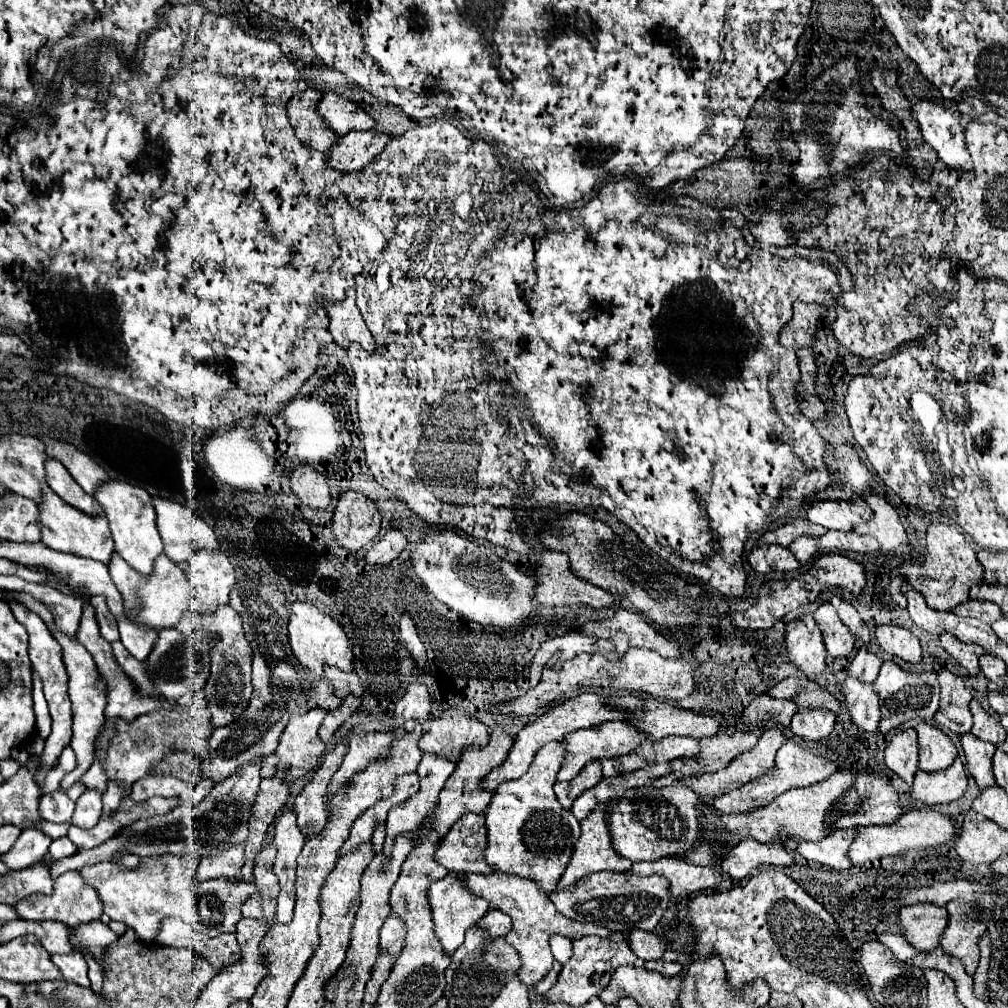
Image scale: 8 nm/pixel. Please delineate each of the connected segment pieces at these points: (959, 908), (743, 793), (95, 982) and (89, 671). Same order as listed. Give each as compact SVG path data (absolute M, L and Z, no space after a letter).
M947 903L949 911L949 925L941 937L941 947L945 953L955 955L965 965L969 975L975 973L979 963L977 939L987 931L985 923L977 923L973 919L973 907L965 907L965 903Z
M793 739L785 741L781 745L781 749L777 751L777 757L775 757L775 767L769 769L765 775L761 775L761 779L753 779L749 781L747 785L739 787L737 791L731 791L727 795L721 795L713 801L713 807L719 811L719 813L745 813L745 811L753 811L753 809L759 809L759 807L765 807L769 805L775 797L779 797L781 793L789 791L789 789L797 789L797 787L811 787L823 779L829 779L829 775L833 775L837 771L837 767L815 755L807 745L803 743L797 743Z
M83 951L83 957L89 963L89 979L91 979L91 989L93 991L101 991L103 987L103 967L93 959L93 955L89 955L89 951Z
M25 593L13 595L13 597L15 597L17 601L21 601L25 607L33 609L37 615L41 615L43 621L45 621L45 625L51 629L53 637L55 637L55 639L59 641L59 645L63 647L63 659L65 659L67 671L69 671L69 695L71 695L71 701L73 701L73 715L75 715L75 719L73 719L71 749L73 749L75 755L77 755L77 767L73 769L73 773L65 775L65 779L59 783L59 791L67 791L71 785L75 785L75 783L81 779L81 775L91 767L91 763L93 763L93 759L95 759L95 755L93 755L93 751L95 751L95 737L99 735L99 729L101 729L101 725L103 725L103 721L105 721L107 685L105 685L105 681L101 679L101 675L99 675L99 671L97 671L97 665L95 665L91 653L89 653L79 641L73 641L73 639L69 639L67 635L63 637L63 635L59 635L59 633L55 631L55 619L53 619L53 615L45 609L45 605L41 605L39 601L33 601L33 597L29 597L29 595L25 595Z

